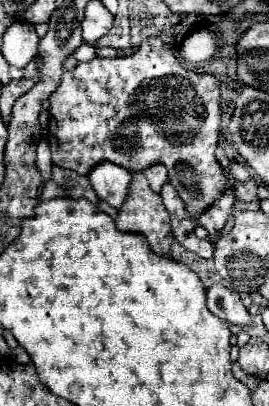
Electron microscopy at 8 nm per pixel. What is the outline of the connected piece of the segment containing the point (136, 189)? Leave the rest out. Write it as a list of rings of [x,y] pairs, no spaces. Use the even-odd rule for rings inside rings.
[[[130,171],[130,175],[132,175],[130,191],[128,191],[126,201],[118,209],[116,227],[120,231],[136,231],[136,233],[142,233],[148,239],[148,243],[150,243],[150,247],[152,247],[154,253],[168,255],[170,253],[170,243],[172,243],[172,231],[170,231],[168,211],[164,209],[164,203],[160,199],[160,195],[154,193],[154,191],[150,191],[150,185],[146,183],[146,175],[142,171]]]

